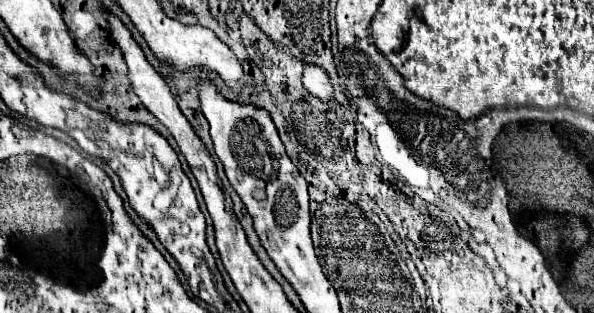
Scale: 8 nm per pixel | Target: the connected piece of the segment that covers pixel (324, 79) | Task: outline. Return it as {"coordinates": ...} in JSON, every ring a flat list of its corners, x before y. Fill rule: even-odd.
{"coordinates":[[317,65,305,67,303,71,303,87,321,101,333,99,333,85,329,81,329,75,323,69,317,69]]}

